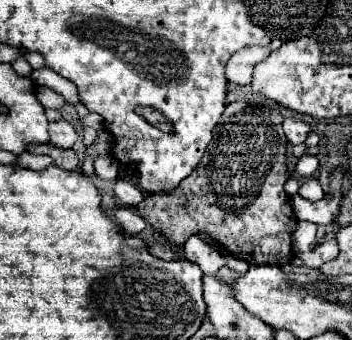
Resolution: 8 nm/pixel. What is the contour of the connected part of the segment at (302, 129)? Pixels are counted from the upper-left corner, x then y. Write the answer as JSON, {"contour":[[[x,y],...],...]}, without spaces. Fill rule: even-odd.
{"contour":[[[283,119],[283,131],[285,131],[285,137],[289,139],[289,143],[299,145],[307,139],[307,133],[311,131],[311,127],[297,119]]]}

